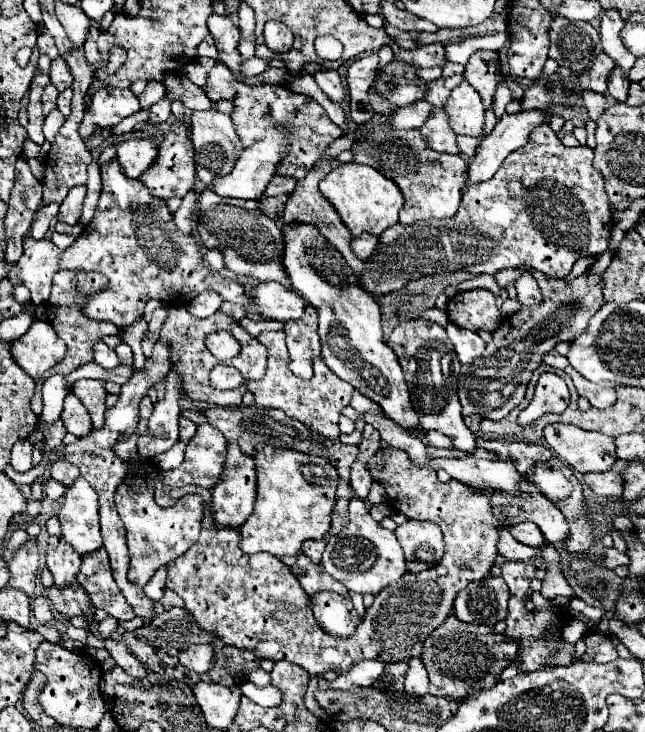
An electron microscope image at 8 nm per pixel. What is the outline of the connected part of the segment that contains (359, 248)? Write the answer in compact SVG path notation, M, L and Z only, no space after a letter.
M367 232L351 240L351 250L359 260L367 260L375 252L375 248L377 248L377 236L371 236Z

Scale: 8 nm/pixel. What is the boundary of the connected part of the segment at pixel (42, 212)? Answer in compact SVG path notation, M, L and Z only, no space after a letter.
M43 204L39 210L37 210L37 216L35 216L35 222L31 226L31 236L33 238L43 238L49 230L49 224L51 224L51 218L57 216L57 210L59 210L59 204Z

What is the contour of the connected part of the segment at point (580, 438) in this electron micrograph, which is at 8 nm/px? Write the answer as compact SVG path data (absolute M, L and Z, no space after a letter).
M549 424L545 428L545 442L567 466L581 474L609 470L617 460L613 438L577 426Z

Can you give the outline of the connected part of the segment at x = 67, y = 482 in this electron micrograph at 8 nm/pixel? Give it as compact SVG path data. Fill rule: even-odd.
M59 458L51 466L51 476L57 482L61 482L63 486L71 486L71 482L75 482L75 478L79 478L79 468L73 466L73 464L69 464L67 460Z

